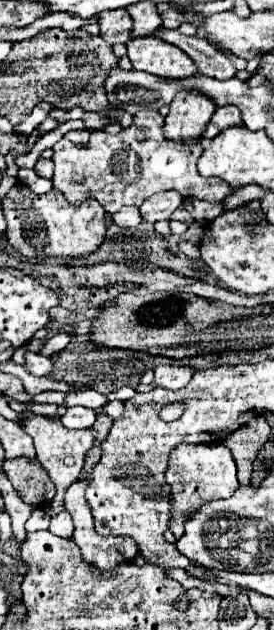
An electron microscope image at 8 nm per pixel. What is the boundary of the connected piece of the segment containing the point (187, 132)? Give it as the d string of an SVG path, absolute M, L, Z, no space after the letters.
M181 90L171 102L163 134L165 138L177 142L201 138L213 112L215 112L215 102L209 96L197 90Z

